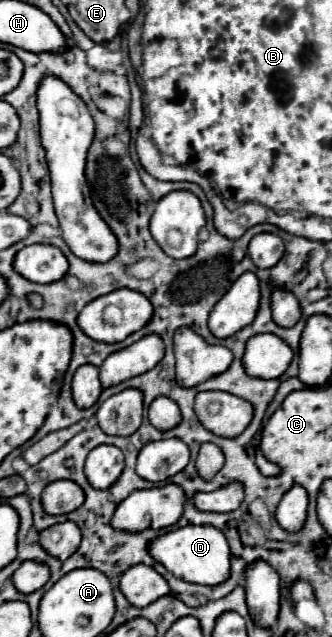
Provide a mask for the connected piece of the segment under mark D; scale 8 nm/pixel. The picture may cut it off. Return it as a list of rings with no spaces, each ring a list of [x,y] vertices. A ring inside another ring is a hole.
[[[188,525],[168,531],[148,543],[148,553],[152,553],[152,559],[162,563],[170,573],[190,583],[218,585],[230,577],[230,547],[224,533],[220,533],[216,527]]]

